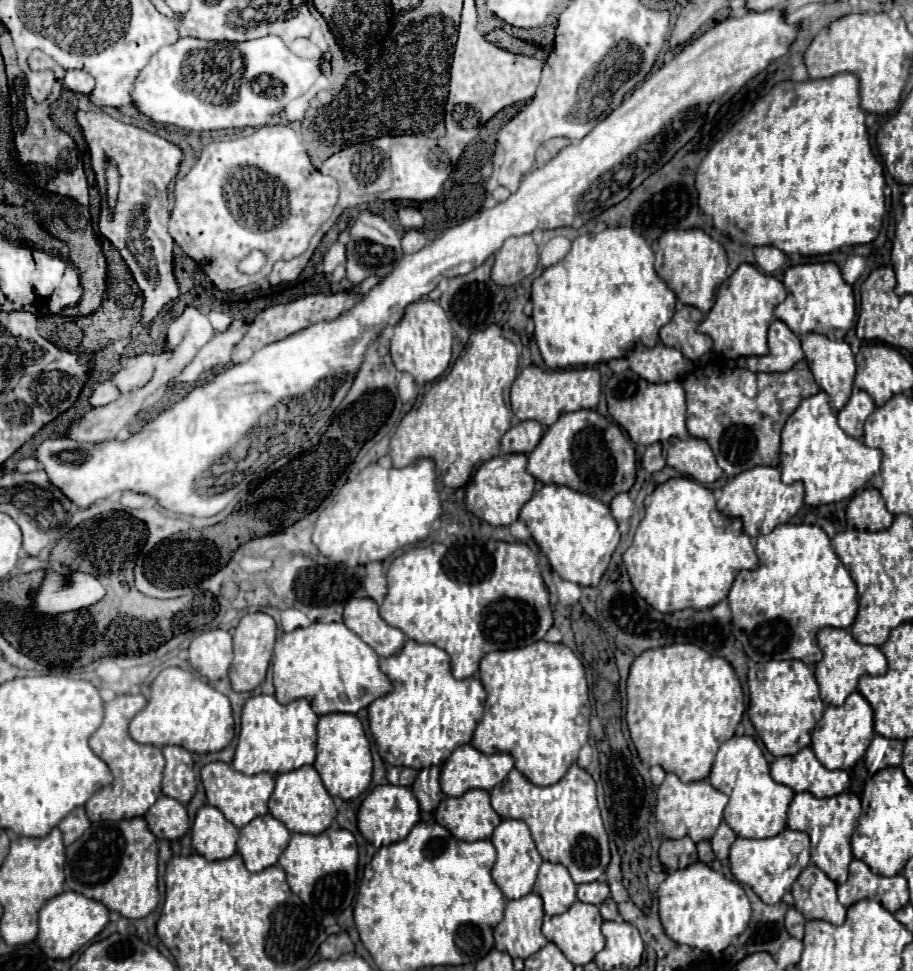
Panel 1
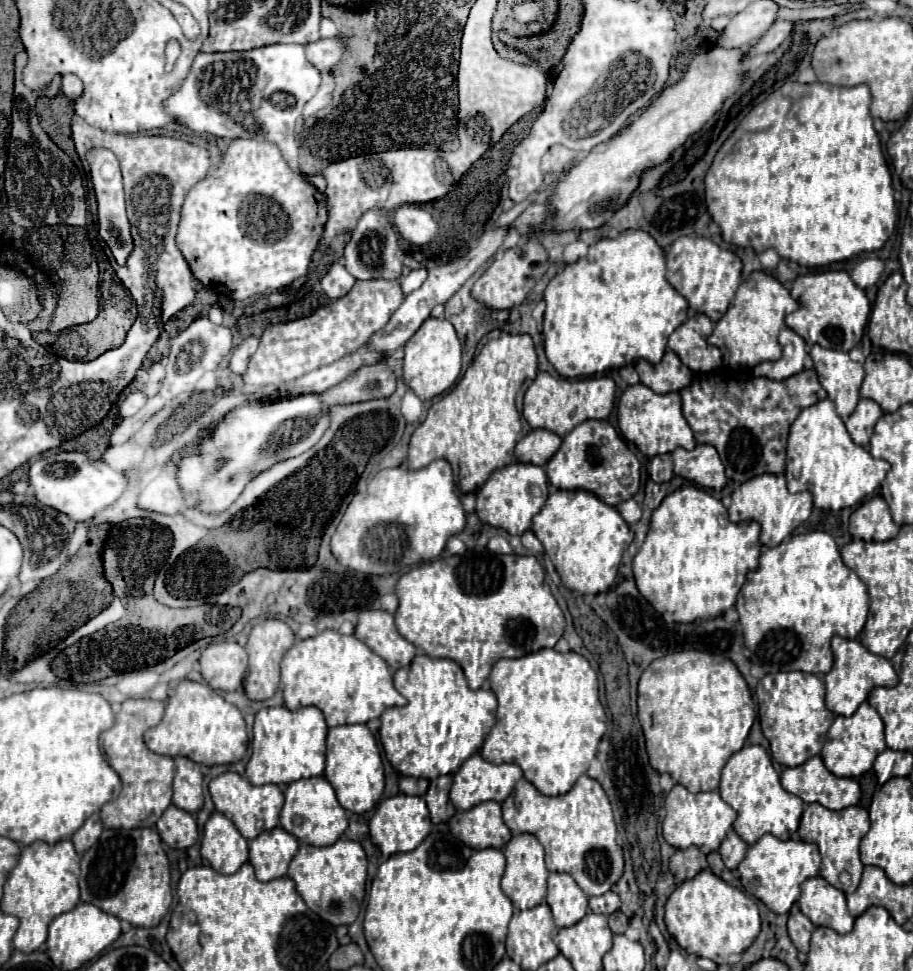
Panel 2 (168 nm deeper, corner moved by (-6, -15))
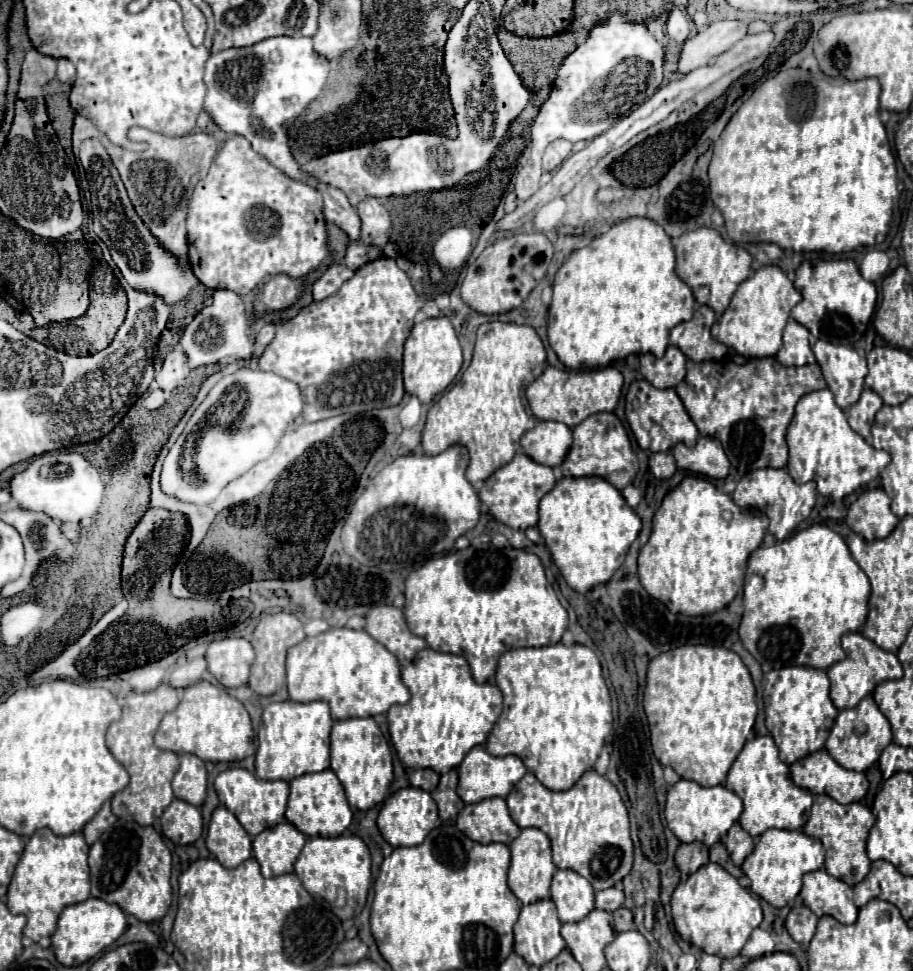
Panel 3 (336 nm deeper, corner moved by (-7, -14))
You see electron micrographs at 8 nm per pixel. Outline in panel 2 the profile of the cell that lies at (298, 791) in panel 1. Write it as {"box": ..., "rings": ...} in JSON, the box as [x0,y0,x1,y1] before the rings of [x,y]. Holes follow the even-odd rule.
{"box":[281,775,347,847],"rings":[[[319,775],[309,779],[299,779],[285,789],[285,805],[281,809],[281,823],[283,829],[293,833],[301,843],[315,843],[315,847],[335,843],[343,831],[347,829],[347,815],[345,809],[339,805],[335,797],[335,789],[331,783]]]}

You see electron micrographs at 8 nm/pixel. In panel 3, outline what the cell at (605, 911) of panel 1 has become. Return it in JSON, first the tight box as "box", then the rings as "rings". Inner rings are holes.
{"box":[614,908,634,932],"rings":[[[620,908],[620,910],[614,910],[614,928],[616,932],[626,932],[626,930],[632,930],[634,928],[634,922],[632,922],[632,912],[628,908]]]}

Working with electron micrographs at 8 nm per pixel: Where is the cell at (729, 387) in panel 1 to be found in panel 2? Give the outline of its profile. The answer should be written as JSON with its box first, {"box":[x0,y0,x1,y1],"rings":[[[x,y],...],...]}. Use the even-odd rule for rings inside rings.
{"box":[681,369,827,483],"rings":[[[805,369],[797,375],[791,375],[783,381],[773,381],[767,377],[751,377],[747,373],[735,373],[735,379],[725,379],[721,373],[697,373],[695,381],[681,389],[683,399],[683,415],[693,429],[697,443],[711,443],[725,465],[727,477],[737,483],[745,483],[747,479],[763,473],[783,473],[785,471],[785,447],[789,427],[799,415],[801,409],[811,407],[813,403],[827,397],[821,383],[817,381],[817,373],[813,369]]]}

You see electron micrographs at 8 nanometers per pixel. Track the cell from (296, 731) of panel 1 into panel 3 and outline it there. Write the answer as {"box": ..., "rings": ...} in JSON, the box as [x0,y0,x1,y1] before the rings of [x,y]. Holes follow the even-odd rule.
{"box":[256,702,330,782],"rings":[[[274,702],[264,708],[262,726],[258,730],[256,776],[262,780],[290,782],[298,776],[322,772],[330,766],[330,708],[326,702]]]}

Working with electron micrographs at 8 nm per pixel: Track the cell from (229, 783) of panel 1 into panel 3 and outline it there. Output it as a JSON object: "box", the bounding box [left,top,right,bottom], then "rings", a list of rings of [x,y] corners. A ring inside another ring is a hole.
{"box":[214,768,288,836],"rings":[[[228,768],[216,776],[214,788],[216,788],[218,800],[232,814],[236,814],[238,822],[252,836],[260,834],[262,830],[270,828],[270,826],[276,826],[284,820],[284,810],[286,810],[286,800],[288,800],[288,782],[284,782],[284,780],[266,782],[266,780],[256,778],[254,774],[250,774],[244,768]]]}

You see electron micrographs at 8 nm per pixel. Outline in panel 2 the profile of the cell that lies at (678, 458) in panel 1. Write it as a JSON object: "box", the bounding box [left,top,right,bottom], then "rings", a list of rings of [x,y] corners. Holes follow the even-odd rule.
{"box":[673,445,727,491],"rings":[[[697,445],[691,451],[677,447],[673,451],[673,463],[675,475],[693,481],[701,487],[721,491],[727,483],[725,467],[713,445]]]}

